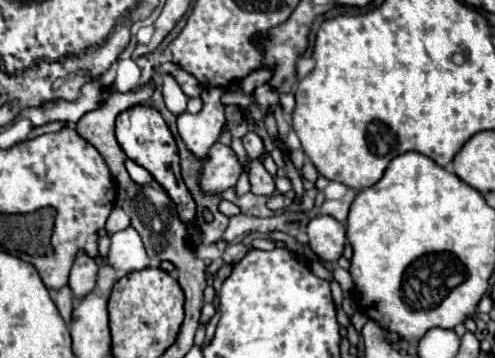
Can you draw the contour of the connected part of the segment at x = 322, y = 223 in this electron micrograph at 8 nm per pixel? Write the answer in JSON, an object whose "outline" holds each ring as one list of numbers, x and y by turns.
{"outline":[[315,216,307,224,307,236,309,236,309,246,319,258,327,262,337,262,341,258,347,236,345,236,345,226,335,218]]}

